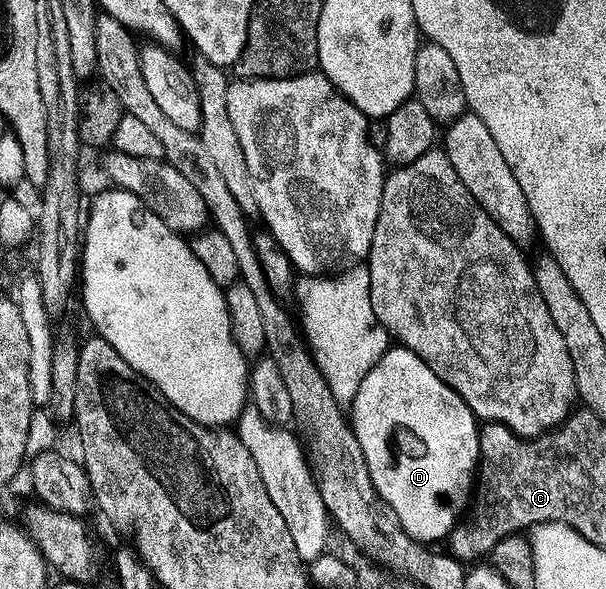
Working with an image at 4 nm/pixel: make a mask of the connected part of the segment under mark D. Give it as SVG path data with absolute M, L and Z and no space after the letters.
M399 345L389 346L383 357L372 366L370 373L366 373L362 385L358 385L358 393L351 401L350 410L352 410L352 415L350 411L352 431L358 437L358 445L362 447L362 457L366 457L366 469L370 473L370 481L374 483L374 489L378 491L382 501L390 505L390 509L394 509L394 517L398 517L402 529L406 529L410 537L420 540L421 543L432 545L435 544L435 539L443 540L465 514L474 491L474 476L480 462L480 427L476 414L468 408L466 401L462 401L462 397L458 397L458 393L454 393L454 389L447 387L434 374L430 365L426 365L426 361L419 359L410 349Z

